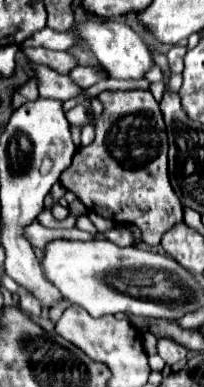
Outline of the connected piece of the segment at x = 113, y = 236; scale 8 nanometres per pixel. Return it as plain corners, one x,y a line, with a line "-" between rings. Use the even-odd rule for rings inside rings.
112,228
108,240
112,240
114,244
120,244
120,246
124,246
124,244
134,244
132,232
130,232
128,228

